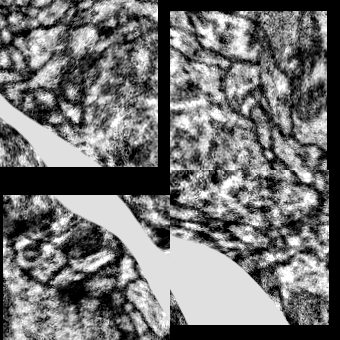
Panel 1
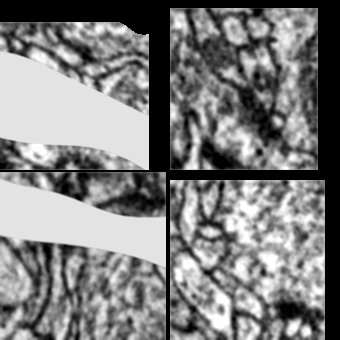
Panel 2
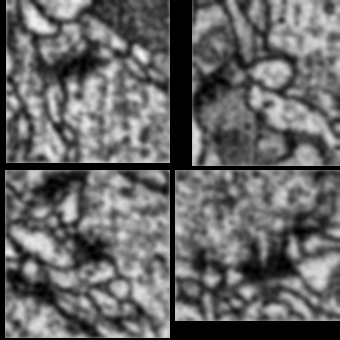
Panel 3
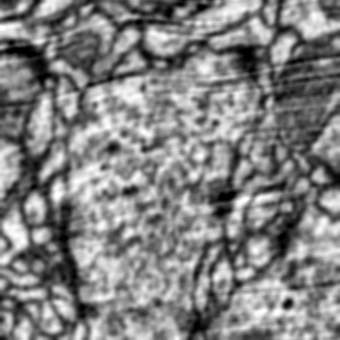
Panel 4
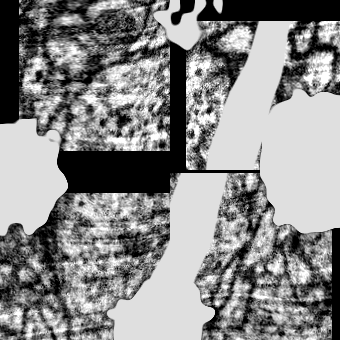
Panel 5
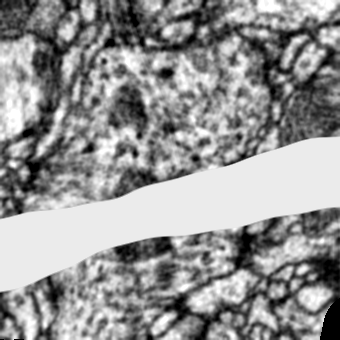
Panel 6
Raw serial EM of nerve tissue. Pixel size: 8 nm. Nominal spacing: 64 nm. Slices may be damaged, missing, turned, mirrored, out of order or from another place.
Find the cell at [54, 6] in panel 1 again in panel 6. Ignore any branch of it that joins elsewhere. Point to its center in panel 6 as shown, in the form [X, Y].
[19, 301]

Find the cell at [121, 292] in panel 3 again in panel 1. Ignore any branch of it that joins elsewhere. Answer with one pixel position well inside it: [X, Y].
[61, 279]

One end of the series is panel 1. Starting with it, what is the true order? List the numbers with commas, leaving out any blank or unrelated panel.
1, 2, 3, 4, 5, 6

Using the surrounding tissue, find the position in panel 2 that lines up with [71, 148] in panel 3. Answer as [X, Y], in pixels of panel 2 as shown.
[77, 312]

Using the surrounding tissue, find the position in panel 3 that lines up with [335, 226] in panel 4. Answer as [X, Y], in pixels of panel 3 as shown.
[104, 202]

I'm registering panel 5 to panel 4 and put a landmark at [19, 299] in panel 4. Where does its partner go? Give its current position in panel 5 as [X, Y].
[7, 309]

